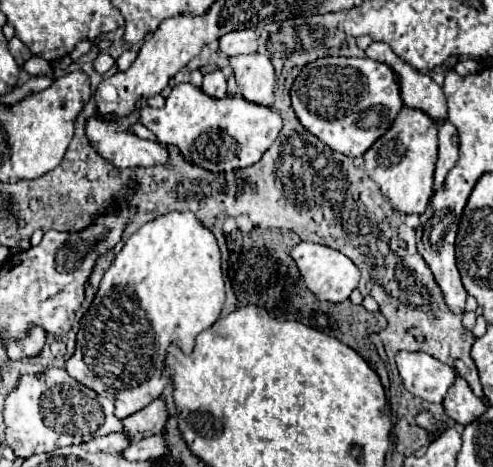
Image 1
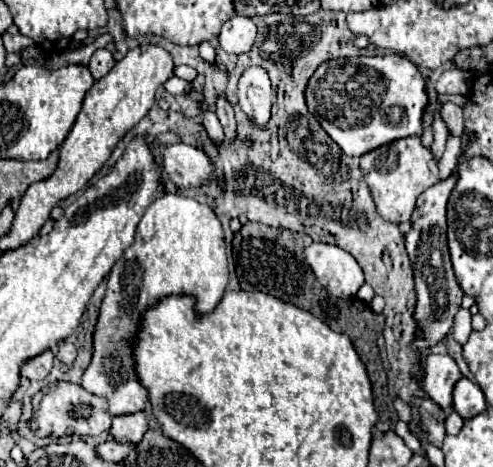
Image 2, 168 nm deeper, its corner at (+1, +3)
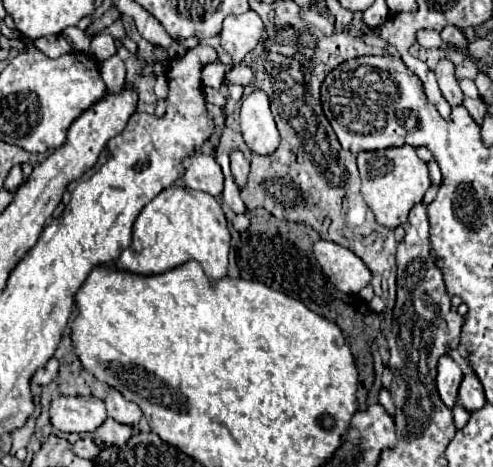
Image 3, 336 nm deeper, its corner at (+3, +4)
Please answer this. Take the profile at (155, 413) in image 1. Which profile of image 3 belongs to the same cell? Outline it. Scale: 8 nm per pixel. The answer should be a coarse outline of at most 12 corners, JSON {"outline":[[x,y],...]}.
{"outline":[[107,418],[95,432],[99,448],[125,446],[133,430]]}

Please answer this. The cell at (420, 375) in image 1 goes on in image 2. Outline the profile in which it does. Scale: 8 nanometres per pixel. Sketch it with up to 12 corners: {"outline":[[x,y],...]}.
{"outline":[[427,355],[419,385],[443,411],[461,371],[449,355]]}

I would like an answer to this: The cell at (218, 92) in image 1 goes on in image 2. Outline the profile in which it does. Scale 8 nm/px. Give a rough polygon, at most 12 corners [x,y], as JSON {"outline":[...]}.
{"outline":[[217,97],[215,113],[225,137],[235,137],[233,107],[225,97]]}

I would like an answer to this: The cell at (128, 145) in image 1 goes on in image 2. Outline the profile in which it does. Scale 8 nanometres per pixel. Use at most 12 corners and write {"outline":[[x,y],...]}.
{"outline":[[197,147],[163,149],[163,169],[177,187],[199,187],[213,165]]}

